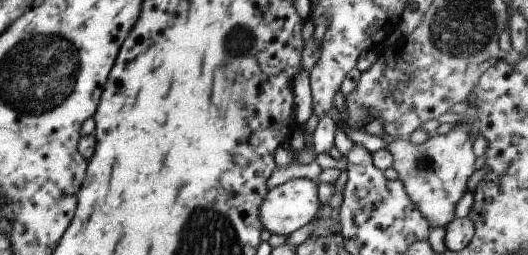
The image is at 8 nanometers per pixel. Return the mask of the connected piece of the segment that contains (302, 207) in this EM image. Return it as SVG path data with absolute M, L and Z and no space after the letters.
M294 178L278 187L268 189L263 202L260 203L258 217L261 226L270 234L288 236L310 223L317 215L319 207L317 183L308 178Z

